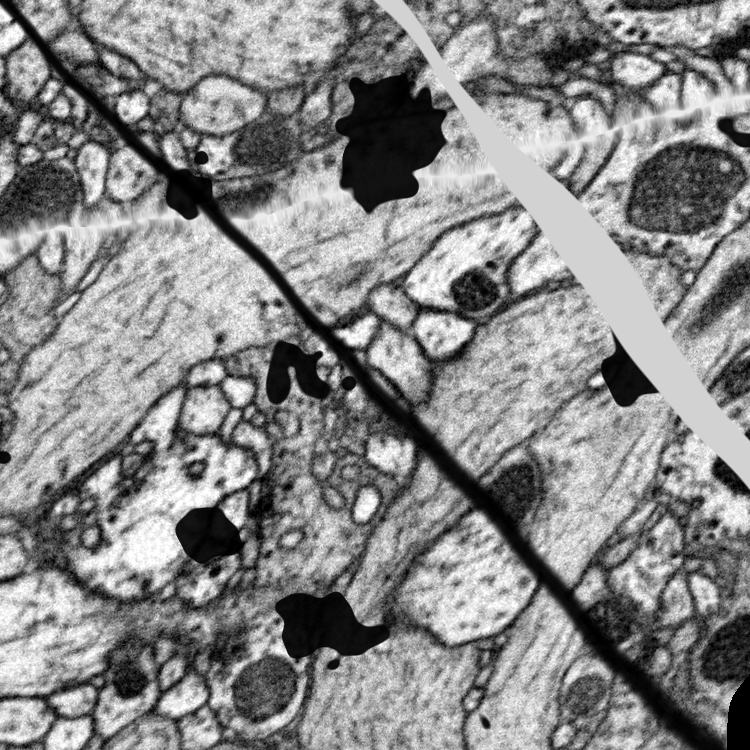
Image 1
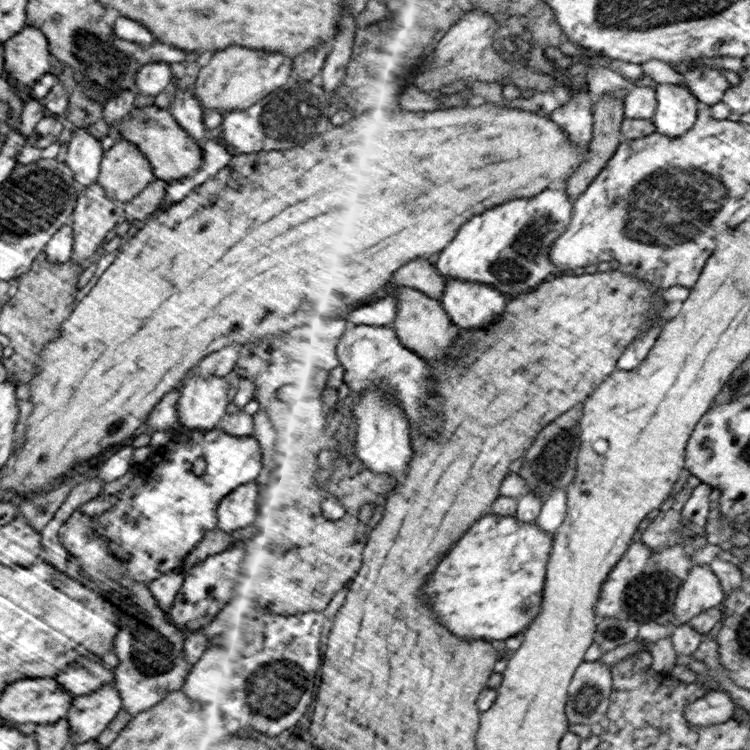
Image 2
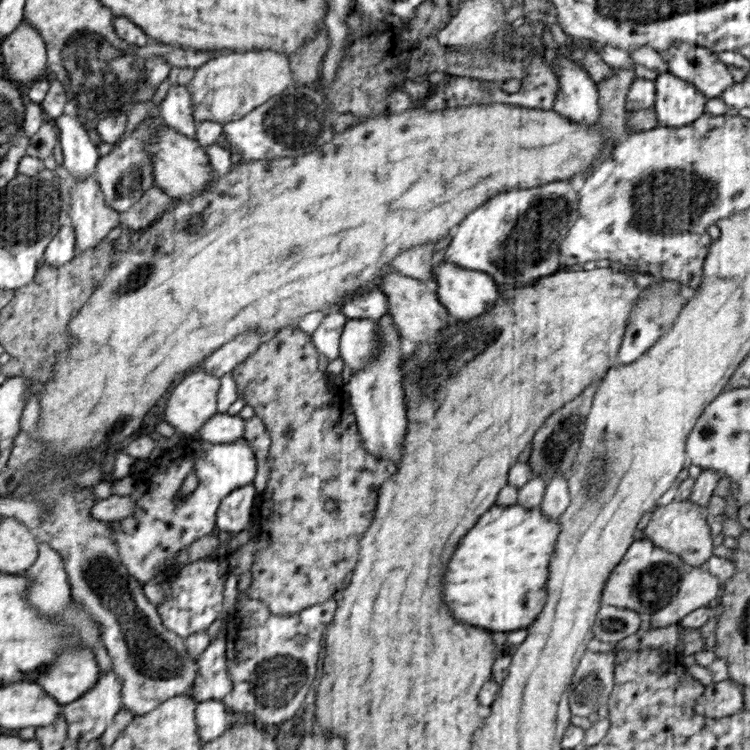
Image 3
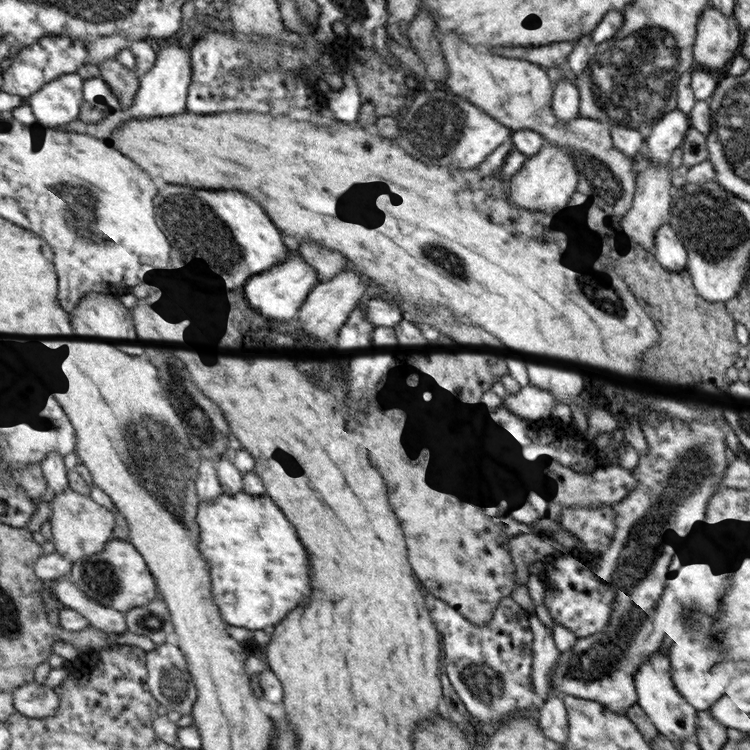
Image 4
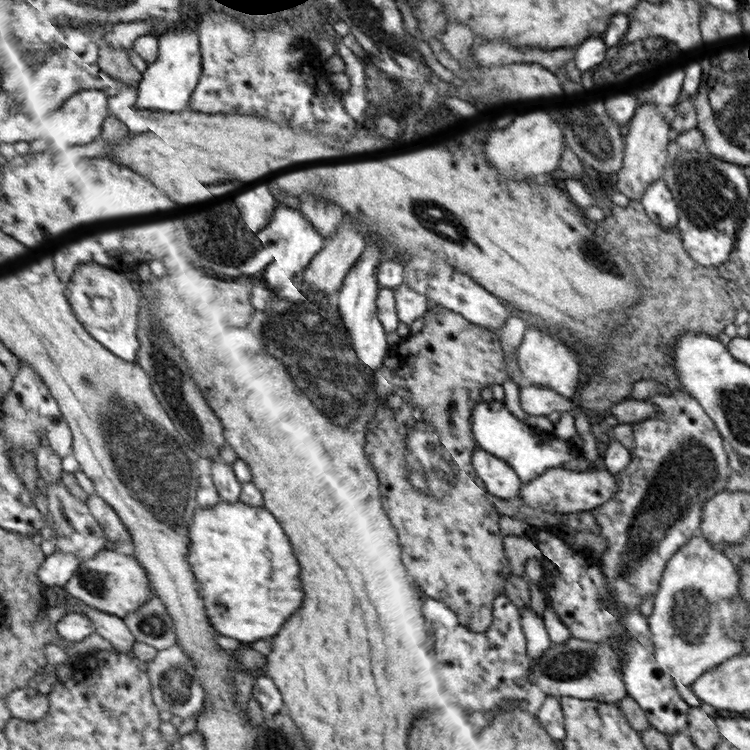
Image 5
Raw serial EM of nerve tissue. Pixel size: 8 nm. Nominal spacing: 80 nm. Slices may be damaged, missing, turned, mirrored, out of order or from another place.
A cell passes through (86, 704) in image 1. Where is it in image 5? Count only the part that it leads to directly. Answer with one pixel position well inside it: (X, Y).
(699, 621)

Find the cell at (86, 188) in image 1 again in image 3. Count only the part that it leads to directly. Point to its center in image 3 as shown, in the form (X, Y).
(79, 153)

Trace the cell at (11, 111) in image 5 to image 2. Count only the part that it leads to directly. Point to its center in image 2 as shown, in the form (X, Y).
(749, 90)

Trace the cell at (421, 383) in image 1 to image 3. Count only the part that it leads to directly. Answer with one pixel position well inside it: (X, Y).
(415, 312)

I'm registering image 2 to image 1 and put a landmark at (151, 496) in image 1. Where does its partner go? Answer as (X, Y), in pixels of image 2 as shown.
(162, 488)

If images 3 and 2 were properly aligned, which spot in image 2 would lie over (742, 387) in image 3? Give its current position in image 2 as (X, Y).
(740, 393)

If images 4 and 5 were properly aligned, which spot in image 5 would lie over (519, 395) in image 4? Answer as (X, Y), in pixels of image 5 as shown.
(512, 395)

